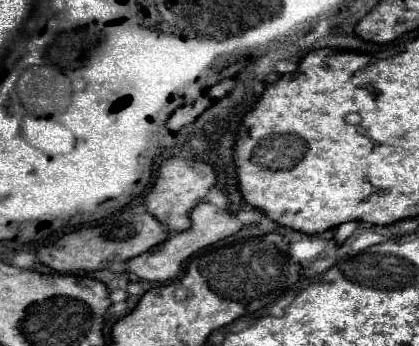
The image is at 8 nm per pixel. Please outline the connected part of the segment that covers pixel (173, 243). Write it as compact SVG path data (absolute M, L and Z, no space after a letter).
M201 202L193 212L191 212L191 220L193 220L193 226L181 234L171 234L163 244L151 248L149 252L133 258L127 262L129 266L129 272L135 274L137 278L141 280L149 280L149 282L167 282L167 280L173 280L179 272L181 272L181 266L183 262L199 252L201 248L207 248L227 236L233 236L237 234L239 230L245 228L245 224L241 224L229 210L225 208L219 208L219 206L213 206L209 202Z

